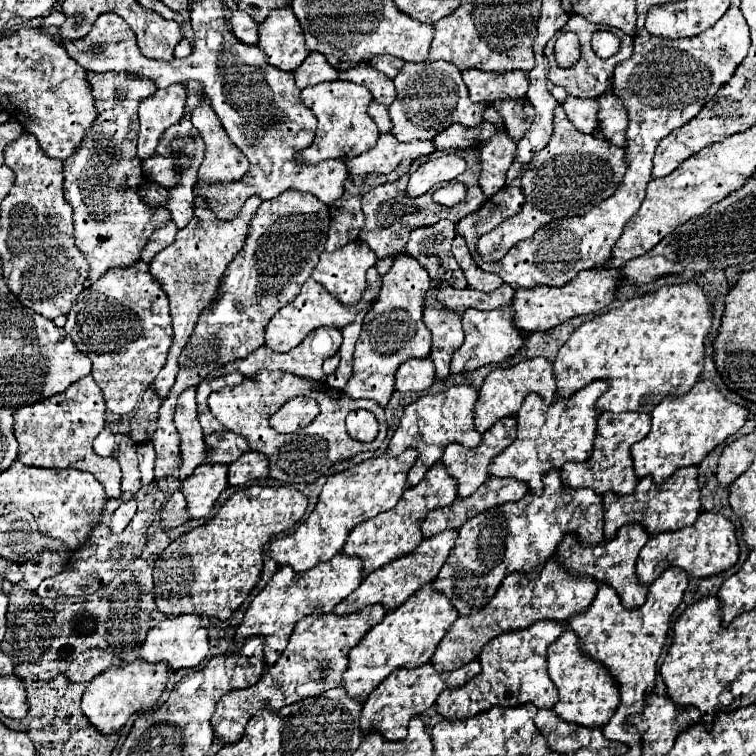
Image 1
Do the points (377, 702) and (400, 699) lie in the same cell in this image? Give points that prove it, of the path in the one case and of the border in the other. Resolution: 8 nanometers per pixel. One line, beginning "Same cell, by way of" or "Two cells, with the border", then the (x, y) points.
Same cell, by way of (389, 700)

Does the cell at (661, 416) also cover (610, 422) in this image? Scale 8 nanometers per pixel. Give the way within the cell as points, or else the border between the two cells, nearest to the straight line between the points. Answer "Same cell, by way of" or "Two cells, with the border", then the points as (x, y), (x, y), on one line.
Two cells, with the border (639, 480), (633, 468), (631, 448), (638, 441), (648, 436), (651, 429), (651, 414)

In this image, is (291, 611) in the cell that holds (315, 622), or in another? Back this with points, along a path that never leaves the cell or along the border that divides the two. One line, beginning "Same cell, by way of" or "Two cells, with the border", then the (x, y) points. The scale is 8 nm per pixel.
Two cells, with the border (268, 665), (278, 661), (282, 651), (288, 646), (288, 641), (292, 636), (294, 627), (300, 619), (318, 609), (323, 610), (323, 612), (334, 610)

